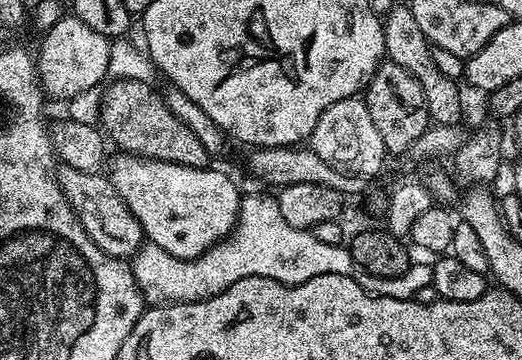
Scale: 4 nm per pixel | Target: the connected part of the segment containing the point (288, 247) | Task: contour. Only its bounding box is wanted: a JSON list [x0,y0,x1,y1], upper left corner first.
[132,194,432,305]

